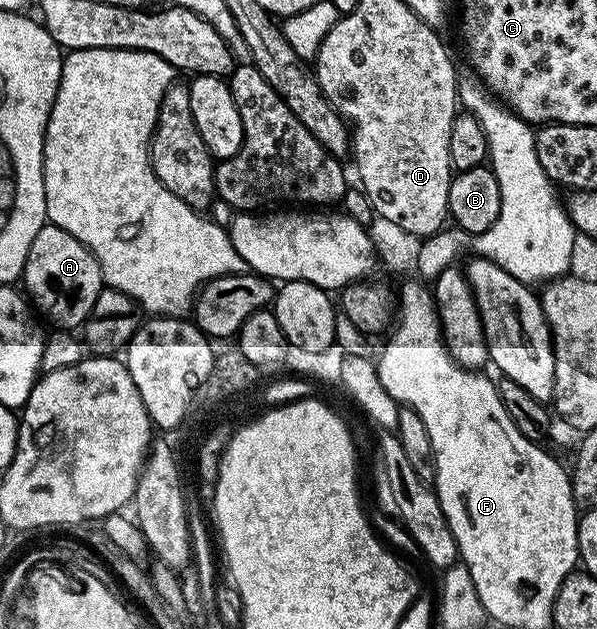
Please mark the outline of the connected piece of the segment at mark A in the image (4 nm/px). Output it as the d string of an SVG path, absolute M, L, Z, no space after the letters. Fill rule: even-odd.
M52 223L41 228L31 243L31 251L27 251L24 281L24 292L31 298L32 304L38 310L41 308L57 324L54 326L65 331L76 330L76 325L77 328L84 326L103 288L101 268L93 252L79 243L75 235Z

